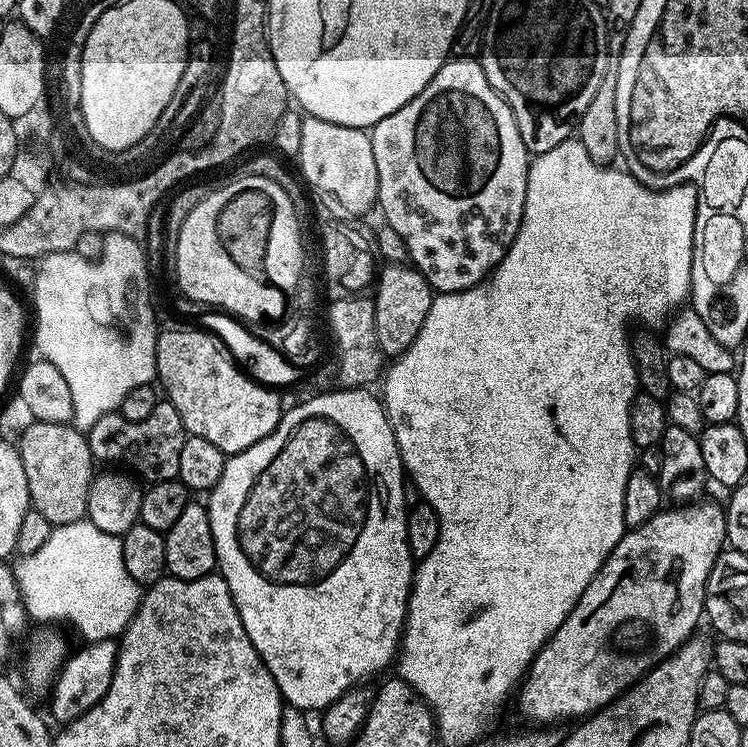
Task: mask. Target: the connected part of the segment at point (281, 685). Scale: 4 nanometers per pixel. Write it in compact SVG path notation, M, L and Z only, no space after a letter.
M341 388L336 392L324 392L321 396L312 396L301 404L281 415L278 426L266 438L254 442L241 452L231 453L225 459L222 478L207 493L206 507L210 518L210 530L214 534L216 547L216 566L218 575L230 586L234 606L246 626L254 650L262 658L266 670L274 678L281 696L291 707L301 710L318 708L325 710L335 703L340 695L346 694L367 676L380 672L388 663L397 659L400 650L400 637L404 635L404 620L408 617L408 599L412 593L414 561L410 546L406 542L406 522L408 508L404 504L404 484L406 473L400 460L400 451L394 430L379 395L371 396L364 388Z

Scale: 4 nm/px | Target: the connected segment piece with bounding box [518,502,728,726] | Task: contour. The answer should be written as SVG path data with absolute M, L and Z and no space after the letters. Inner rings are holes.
M696 502L691 506L665 507L658 514L654 514L654 518L650 518L642 526L625 531L624 537L614 546L614 550L606 558L606 562L600 567L598 574L590 582L590 586L586 586L582 598L574 606L574 610L570 610L566 622L562 622L562 626L558 626L558 630L554 630L552 637L541 646L539 654L532 660L532 665L528 667L523 680L518 685L520 712L526 719L533 720L533 725L552 726L560 722L556 720L572 720L571 722L576 722L581 718L591 716L593 712L600 711L601 708L611 704L617 696L627 692L651 668L655 668L663 660L668 659L687 640L692 639L697 631L696 623L702 620L704 616L704 587L710 578L710 570L714 566L714 562L720 557L721 552L725 551L728 534L726 522L724 521L724 508L721 505L700 503L704 502Z

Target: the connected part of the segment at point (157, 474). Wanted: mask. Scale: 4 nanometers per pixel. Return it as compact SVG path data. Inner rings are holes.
M157 402L154 414L150 414L150 418L142 418L142 422L130 422L119 414L103 416L94 422L86 435L93 461L105 460L108 466L125 464L125 469L131 470L137 477L145 476L148 482L175 480L178 477L178 454L182 454L186 433L182 418L172 404Z

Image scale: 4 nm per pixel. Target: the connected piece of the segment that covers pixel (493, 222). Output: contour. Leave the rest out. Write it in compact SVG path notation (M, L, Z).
M449 58L434 74L434 78L413 100L406 102L394 114L379 120L370 129L374 162L378 166L378 208L384 211L383 219L386 223L402 234L402 242L406 242L408 260L425 276L429 286L437 293L461 292L472 288L476 284L487 281L492 269L497 268L506 254L506 250L514 242L520 229L524 203L526 202L526 182L528 181L528 165L530 153L522 142L522 134L518 134L518 122L510 110L510 106L496 93L494 86L486 78L479 59L476 58Z

